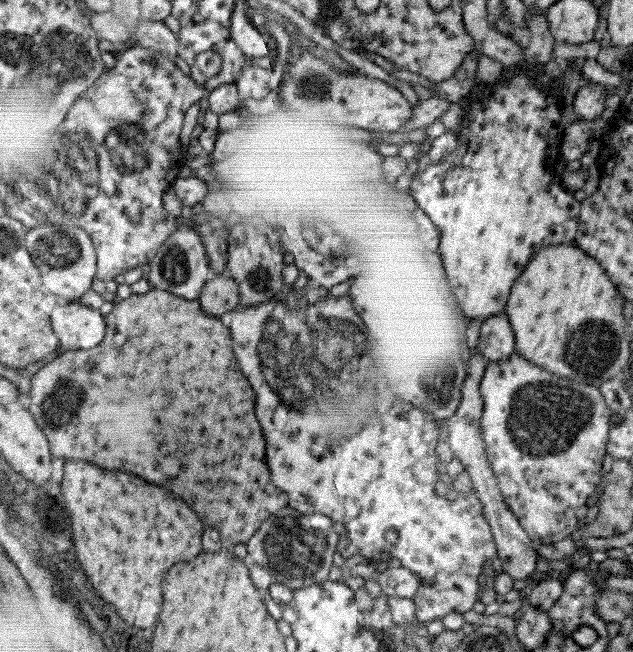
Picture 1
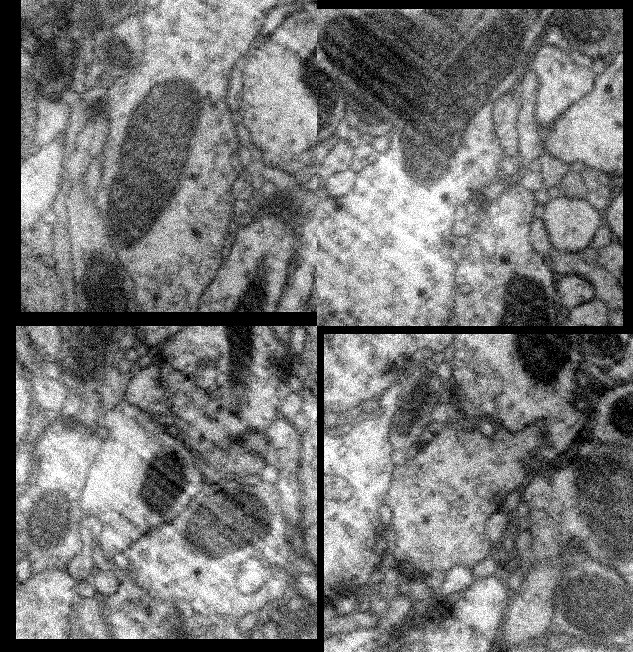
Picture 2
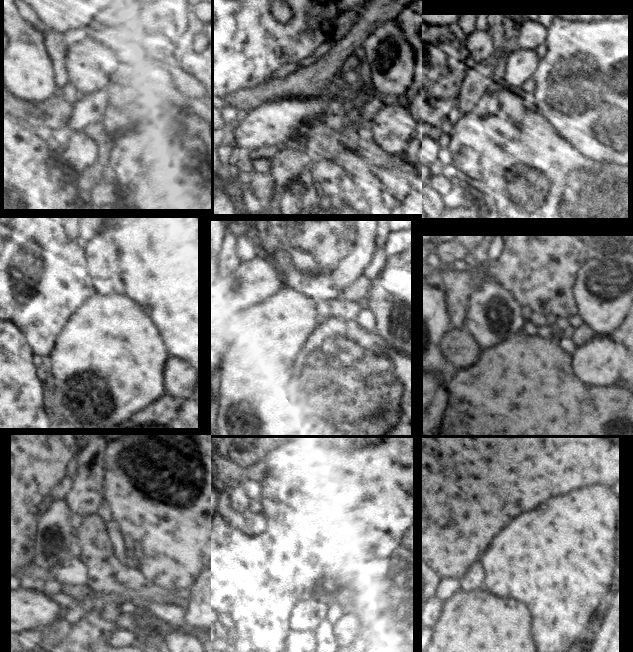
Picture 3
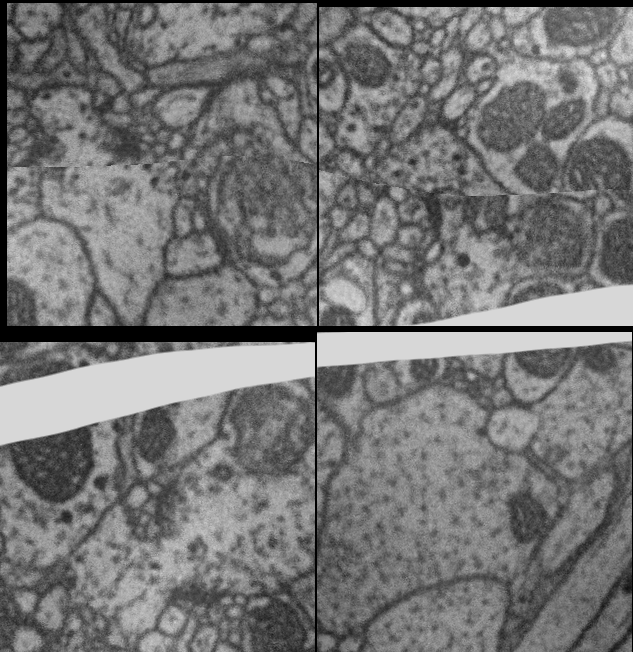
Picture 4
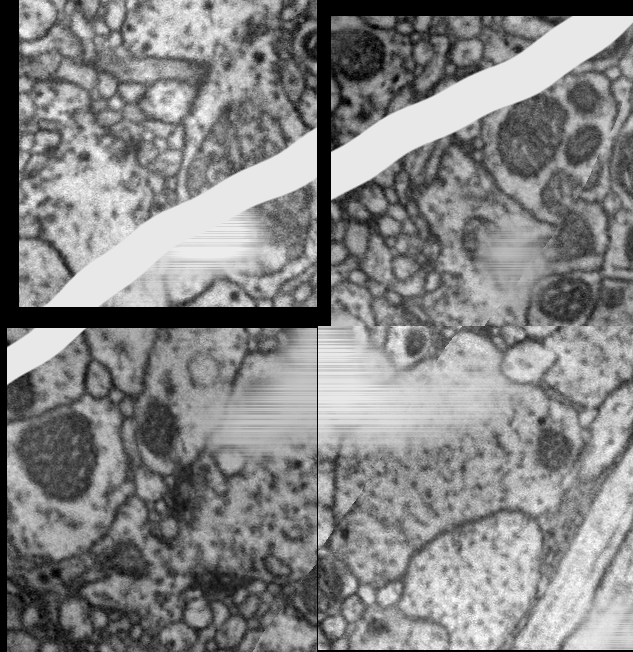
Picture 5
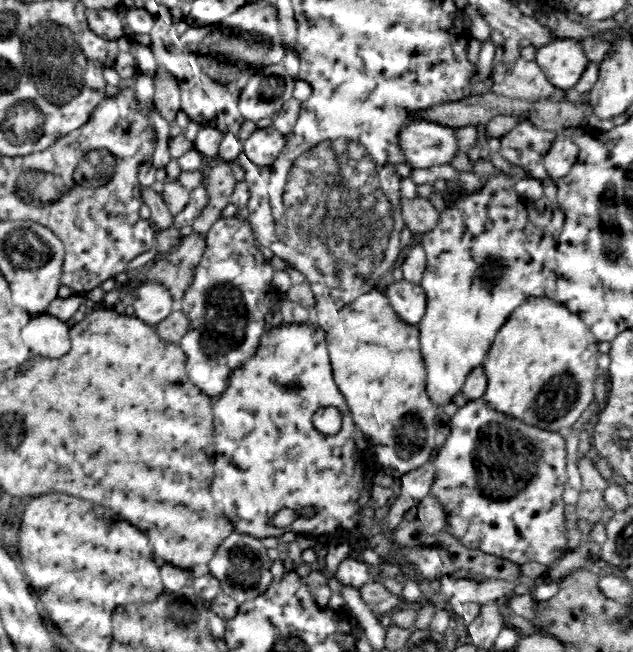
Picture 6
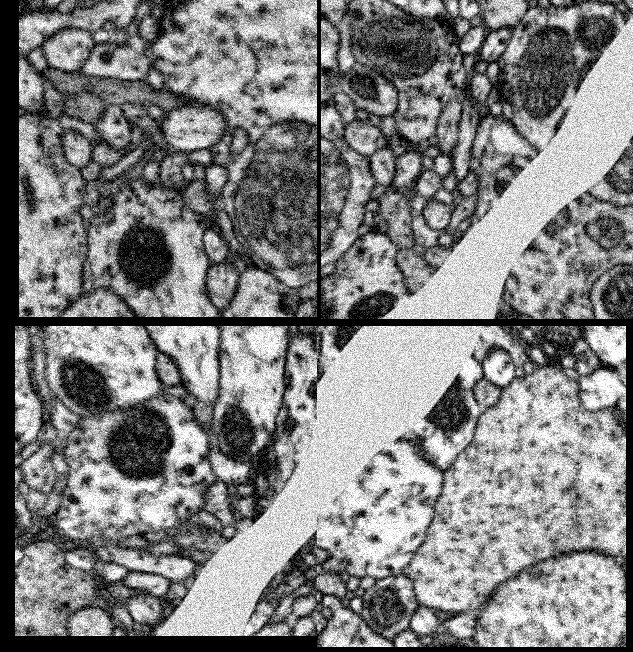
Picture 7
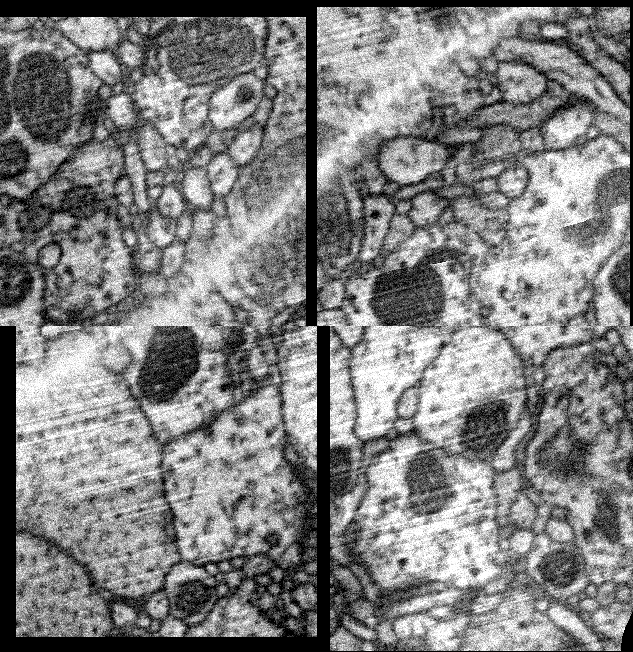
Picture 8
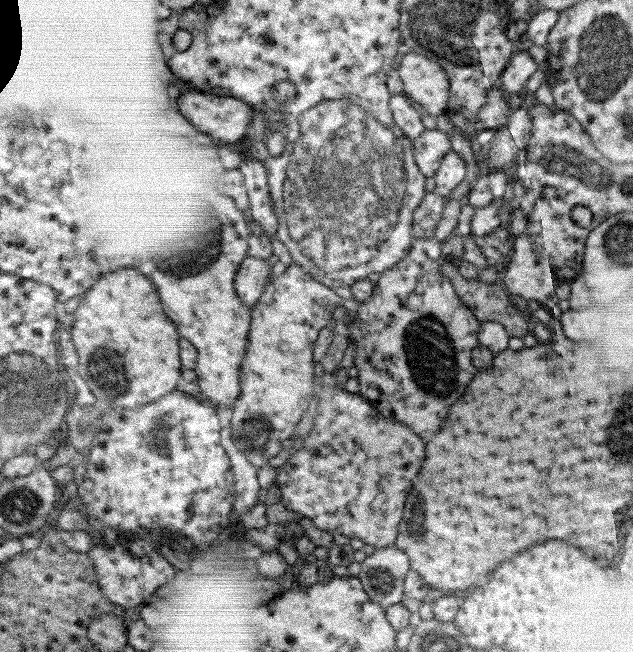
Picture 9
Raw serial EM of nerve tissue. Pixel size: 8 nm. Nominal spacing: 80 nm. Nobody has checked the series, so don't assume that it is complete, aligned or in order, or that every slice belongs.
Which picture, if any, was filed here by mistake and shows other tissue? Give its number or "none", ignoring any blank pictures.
2

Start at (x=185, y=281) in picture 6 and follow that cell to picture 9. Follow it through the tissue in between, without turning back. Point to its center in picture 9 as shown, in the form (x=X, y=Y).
(x=489, y=302)

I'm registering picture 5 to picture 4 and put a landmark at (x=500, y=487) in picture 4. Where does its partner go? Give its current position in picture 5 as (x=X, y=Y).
(x=518, y=419)

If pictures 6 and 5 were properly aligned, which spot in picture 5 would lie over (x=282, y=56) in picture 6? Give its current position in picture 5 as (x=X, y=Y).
(x=304, y=15)

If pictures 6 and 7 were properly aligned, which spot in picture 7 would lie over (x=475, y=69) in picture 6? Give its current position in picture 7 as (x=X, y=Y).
(x=156, y=53)

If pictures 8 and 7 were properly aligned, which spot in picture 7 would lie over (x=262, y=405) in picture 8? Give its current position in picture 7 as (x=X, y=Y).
(x=303, y=375)

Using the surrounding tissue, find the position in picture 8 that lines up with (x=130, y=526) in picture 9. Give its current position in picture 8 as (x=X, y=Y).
(x=444, y=582)

